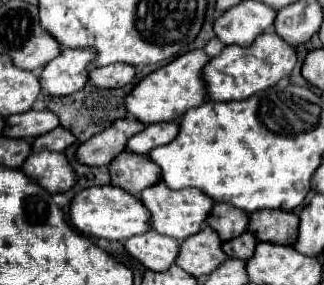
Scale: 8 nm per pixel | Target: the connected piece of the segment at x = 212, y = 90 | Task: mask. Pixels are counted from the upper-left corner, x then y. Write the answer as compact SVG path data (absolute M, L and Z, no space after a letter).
M264 31L252 45L240 47L240 45L226 45L224 51L210 59L210 63L204 67L204 81L206 91L212 101L242 101L250 95L264 91L272 85L276 85L280 79L288 77L296 65L296 49L288 45L280 35L274 31Z

